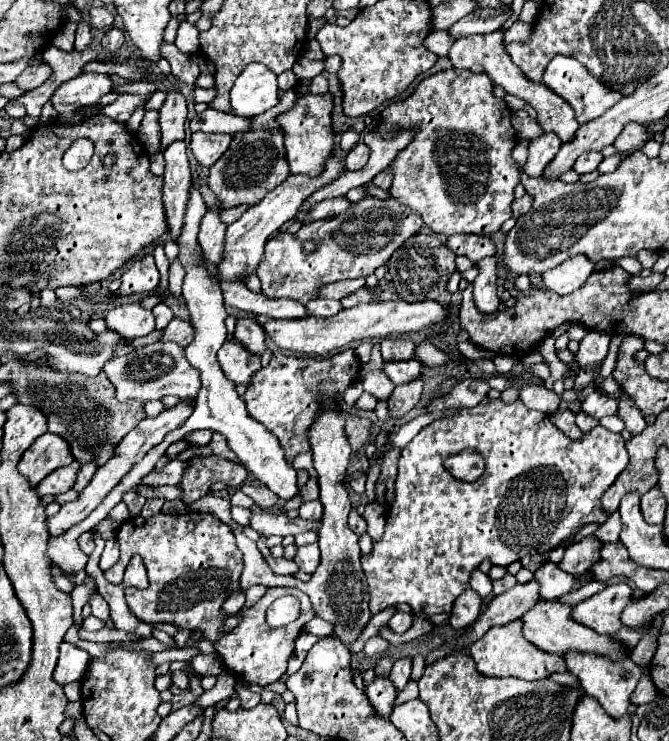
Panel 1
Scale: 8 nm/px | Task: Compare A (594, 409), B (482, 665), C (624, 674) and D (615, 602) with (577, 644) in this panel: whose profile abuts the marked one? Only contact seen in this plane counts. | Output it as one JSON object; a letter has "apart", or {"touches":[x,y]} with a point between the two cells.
{"A":"apart","B":{"touches":[534,644]},"C":{"touches":[596,655]},"D":{"touches":[586,626]}}

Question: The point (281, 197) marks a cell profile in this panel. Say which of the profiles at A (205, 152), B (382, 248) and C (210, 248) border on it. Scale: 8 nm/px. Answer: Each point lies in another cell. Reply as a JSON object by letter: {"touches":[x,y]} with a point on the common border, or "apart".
{"A":"apart","B":{"touches":[264,248]},"C":{"touches":[223,245]}}

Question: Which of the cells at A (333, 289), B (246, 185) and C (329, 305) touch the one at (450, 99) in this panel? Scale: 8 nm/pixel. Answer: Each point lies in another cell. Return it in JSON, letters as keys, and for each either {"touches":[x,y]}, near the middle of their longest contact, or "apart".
{"A":"apart","B":"apart","C":"apart"}

